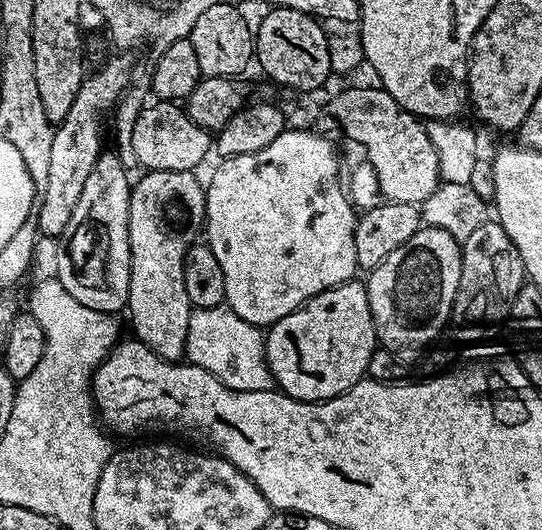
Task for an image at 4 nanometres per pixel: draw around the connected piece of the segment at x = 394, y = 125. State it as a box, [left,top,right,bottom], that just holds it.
[324,86,442,210]

